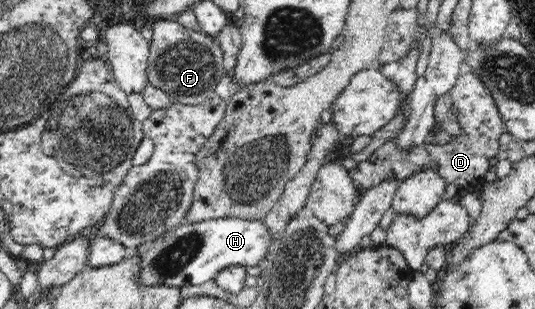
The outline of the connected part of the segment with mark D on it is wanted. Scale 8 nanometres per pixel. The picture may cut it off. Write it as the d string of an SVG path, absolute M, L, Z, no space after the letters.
M473 73L459 76L449 90L447 113L453 115L463 129L459 136L453 136L452 141L445 145L423 142L413 148L399 148L393 140L381 144L369 160L364 160L355 170L349 171L356 192L361 194L393 176L403 181L421 170L437 170L447 184L456 184L460 188L477 186L490 168L491 158L502 155L503 146L499 143L499 136L506 132L505 121L501 118L493 96L479 78Z

